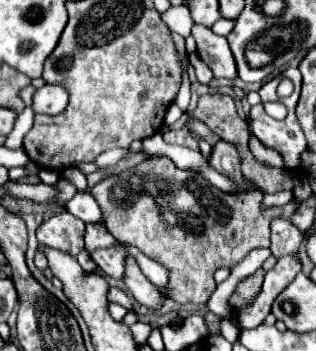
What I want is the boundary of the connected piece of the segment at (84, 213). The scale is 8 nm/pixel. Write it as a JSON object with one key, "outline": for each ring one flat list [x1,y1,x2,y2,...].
{"outline":[[76,193,70,203,66,205,66,209,76,215,78,219,82,219,84,223,98,223,102,221,102,213,100,213,100,207,98,203,94,201,94,197,90,193]]}

